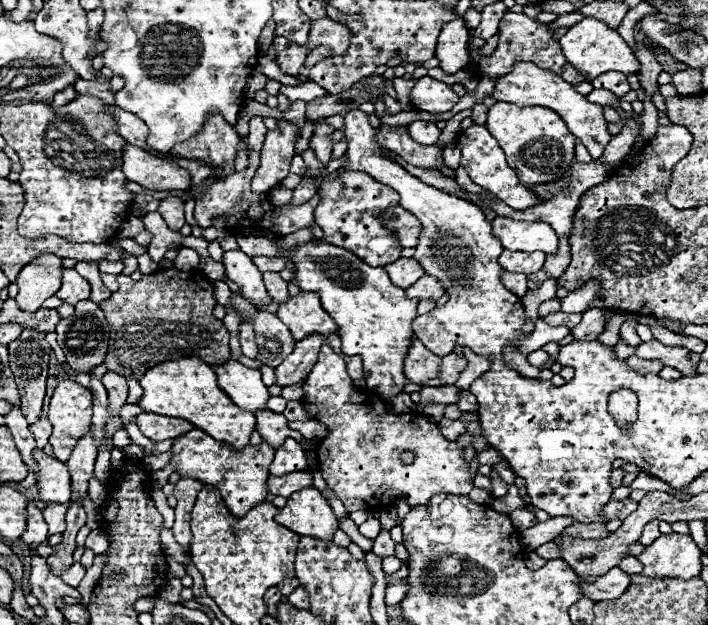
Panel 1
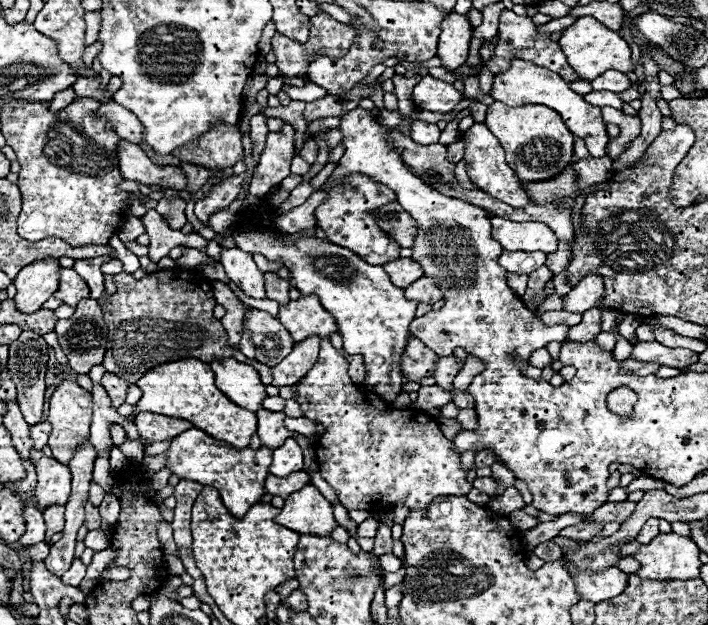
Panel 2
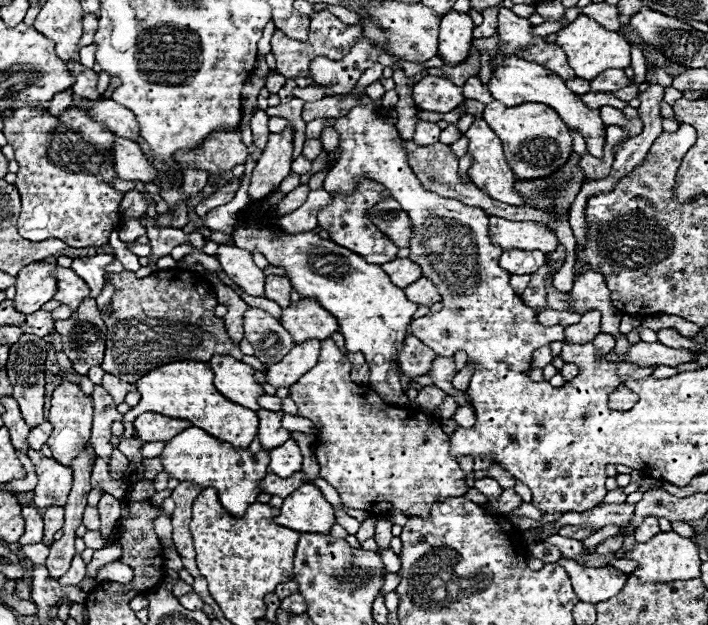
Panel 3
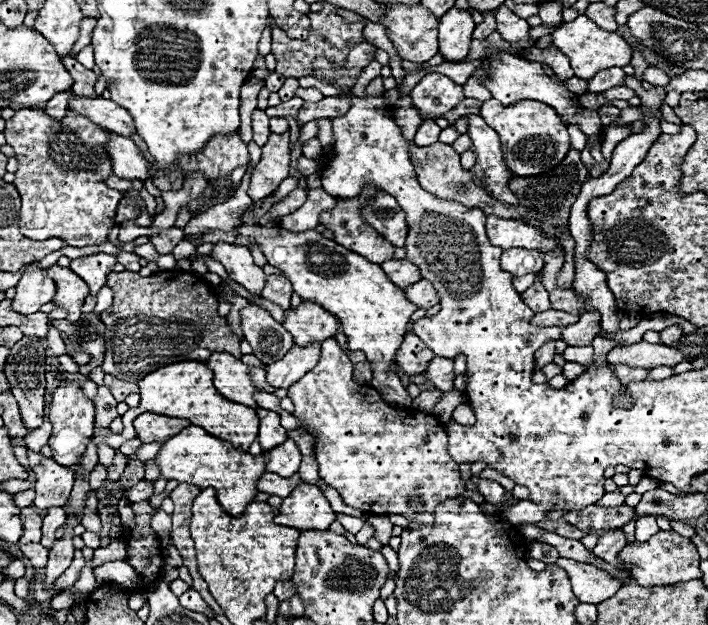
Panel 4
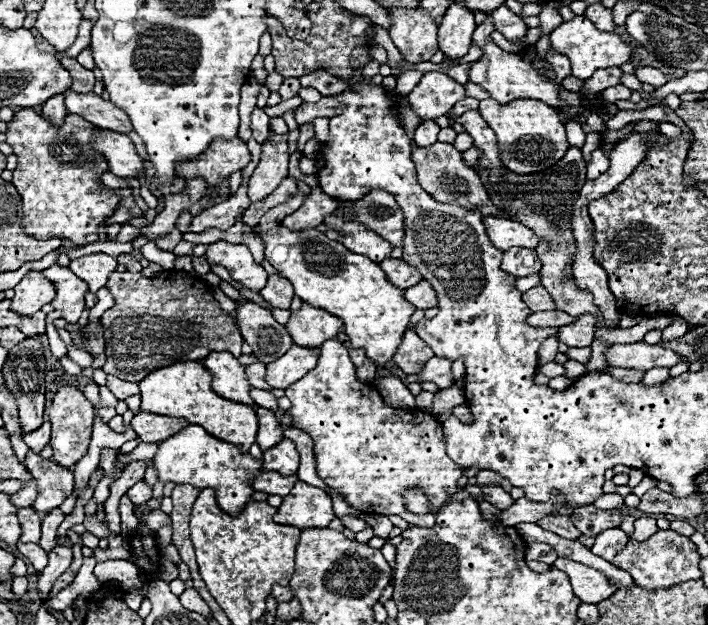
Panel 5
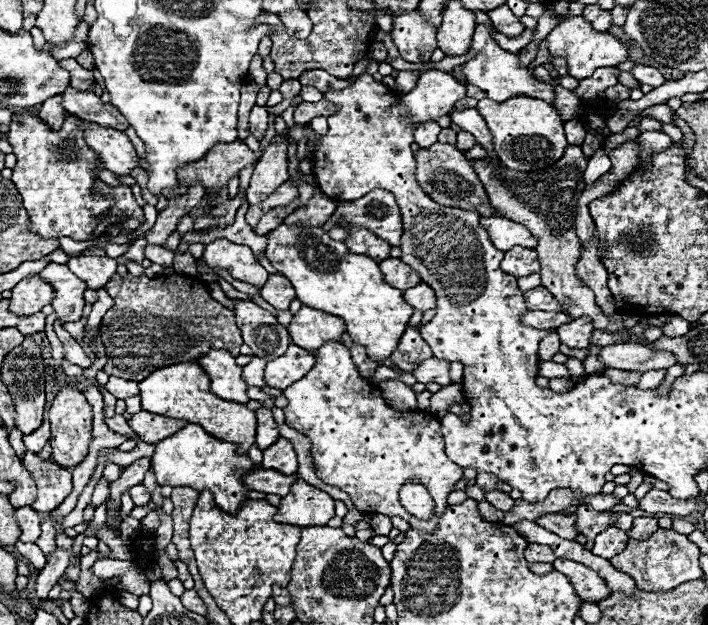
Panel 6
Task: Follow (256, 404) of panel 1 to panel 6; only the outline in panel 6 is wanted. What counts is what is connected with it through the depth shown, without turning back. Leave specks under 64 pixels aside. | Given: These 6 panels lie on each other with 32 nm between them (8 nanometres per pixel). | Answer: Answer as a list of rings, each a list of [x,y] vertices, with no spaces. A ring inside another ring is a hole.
[[[210,348],[204,356],[196,358],[196,362],[210,376],[210,392],[218,398],[246,404],[250,398],[246,396],[246,382],[242,380],[242,366],[234,362],[234,356],[226,350]]]

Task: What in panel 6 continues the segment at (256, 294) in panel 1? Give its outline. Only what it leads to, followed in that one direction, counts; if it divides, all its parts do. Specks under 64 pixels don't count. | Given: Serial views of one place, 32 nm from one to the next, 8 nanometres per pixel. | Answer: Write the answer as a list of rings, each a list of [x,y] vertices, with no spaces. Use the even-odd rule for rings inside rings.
[[[226,238],[208,242],[204,246],[202,258],[210,268],[222,268],[222,270],[230,272],[232,278],[238,278],[242,282],[250,282],[254,286],[264,286],[264,282],[268,280],[268,272],[254,258],[250,248],[234,244]]]

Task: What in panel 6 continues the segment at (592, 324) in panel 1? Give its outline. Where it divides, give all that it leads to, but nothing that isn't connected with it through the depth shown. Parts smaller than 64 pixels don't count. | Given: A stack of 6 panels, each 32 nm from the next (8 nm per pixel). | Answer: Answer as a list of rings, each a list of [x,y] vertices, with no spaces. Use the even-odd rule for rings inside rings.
[[[576,318],[568,324],[562,324],[558,328],[562,344],[568,348],[590,348],[590,338],[592,338],[594,326],[590,324],[590,318]]]

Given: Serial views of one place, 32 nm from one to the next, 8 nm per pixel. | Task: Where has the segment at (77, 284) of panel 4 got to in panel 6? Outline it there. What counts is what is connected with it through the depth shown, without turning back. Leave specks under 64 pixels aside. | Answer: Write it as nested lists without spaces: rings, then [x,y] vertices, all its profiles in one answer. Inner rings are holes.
[[[50,262],[46,268],[42,268],[38,272],[38,276],[42,280],[46,280],[48,284],[52,284],[54,288],[54,298],[52,298],[52,306],[58,314],[58,320],[62,322],[76,322],[82,316],[82,308],[84,308],[84,290],[86,284],[76,278],[68,266],[64,264],[54,264]]]

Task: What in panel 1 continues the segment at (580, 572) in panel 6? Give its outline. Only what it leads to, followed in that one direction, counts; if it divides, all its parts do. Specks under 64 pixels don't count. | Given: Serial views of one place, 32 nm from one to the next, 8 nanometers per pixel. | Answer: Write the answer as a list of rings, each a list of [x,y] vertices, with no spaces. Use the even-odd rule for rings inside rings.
[[[610,568],[606,574],[596,576],[592,582],[578,578],[578,586],[582,590],[582,596],[594,602],[614,600],[626,592],[626,588],[630,586],[630,576],[620,568]]]

